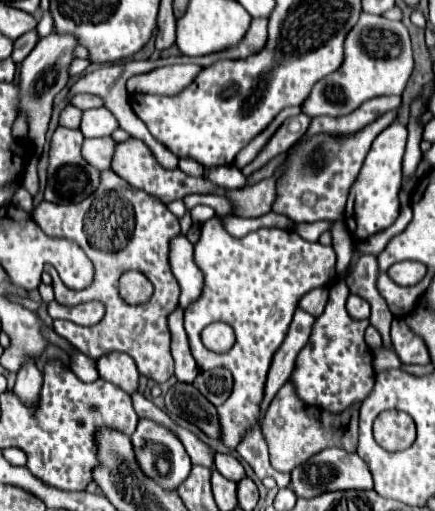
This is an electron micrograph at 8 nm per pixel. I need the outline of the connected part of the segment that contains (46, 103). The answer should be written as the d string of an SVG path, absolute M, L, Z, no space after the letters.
M50 33L48 37L44 37L36 43L32 53L20 65L20 81L18 81L18 87L20 87L20 103L18 105L20 107L18 107L18 113L26 113L26 117L28 117L28 137L30 137L30 143L32 143L36 155L42 153L44 135L48 129L50 113L52 113L52 99L60 89L64 89L64 85L68 81L68 65L74 59L72 51L76 45L78 45L78 41L72 35Z

